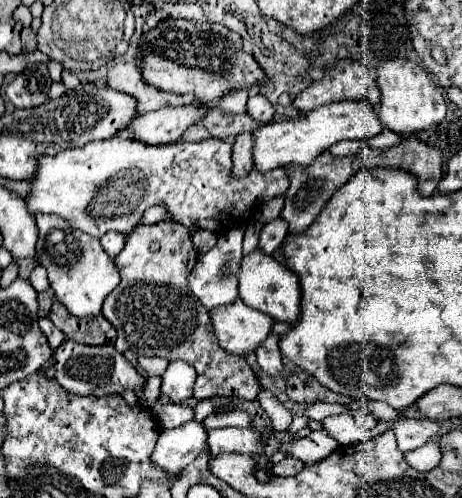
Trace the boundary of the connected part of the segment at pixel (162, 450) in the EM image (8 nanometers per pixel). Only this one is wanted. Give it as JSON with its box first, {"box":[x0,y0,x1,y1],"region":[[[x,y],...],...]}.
{"box":[152,421,208,471],"region":[[[198,421],[164,429],[152,453],[152,461],[168,471],[180,471],[200,457],[208,447],[208,431]]]}

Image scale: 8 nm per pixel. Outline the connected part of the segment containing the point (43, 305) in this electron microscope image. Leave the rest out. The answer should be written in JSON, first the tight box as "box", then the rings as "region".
{"box":[38,289,54,317],"region":[[[46,289],[44,293],[38,295],[38,305],[40,305],[38,311],[40,311],[40,317],[48,317],[52,303],[54,303],[54,291],[52,289]]]}

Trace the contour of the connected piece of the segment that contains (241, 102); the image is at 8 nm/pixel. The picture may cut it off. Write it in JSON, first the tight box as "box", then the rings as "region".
{"box":[218,89,248,115],"region":[[[240,89],[240,91],[232,91],[232,93],[224,95],[218,101],[218,107],[230,115],[244,115],[246,113],[246,101],[248,101],[248,91]]]}

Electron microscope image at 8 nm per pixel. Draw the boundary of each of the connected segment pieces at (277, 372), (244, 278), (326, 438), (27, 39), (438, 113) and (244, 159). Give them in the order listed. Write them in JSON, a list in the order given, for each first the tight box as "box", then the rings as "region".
[{"box":[256,335,284,377],"region":[[[270,335],[258,349],[256,349],[256,357],[258,357],[258,365],[264,369],[264,373],[268,373],[270,377],[280,377],[284,371],[284,363],[282,363],[282,353],[280,353],[280,337],[278,335]]]},{"box":[240,249,302,325],"region":[[[254,249],[246,255],[240,263],[240,299],[266,315],[272,315],[278,321],[286,321],[294,325],[300,319],[300,303],[302,303],[302,289],[298,283],[298,275],[288,267],[280,265],[274,257],[264,255],[262,251]]]},{"box":[282,429,340,465],"region":[[[322,429],[322,431],[312,431],[308,437],[292,441],[290,445],[282,445],[282,449],[308,465],[308,463],[328,457],[338,445],[340,443],[336,439],[332,439],[326,429]]]},{"box":[22,27,36,53],"region":[[[30,27],[22,29],[22,53],[34,53],[36,51],[36,33]]]},{"box":[378,59,446,133],"region":[[[388,59],[378,67],[378,87],[382,93],[378,117],[386,129],[396,133],[412,133],[436,125],[446,115],[446,99],[430,75],[404,59]]]},{"box":[232,133,254,177],"region":[[[240,133],[236,137],[234,149],[232,149],[232,175],[244,177],[254,169],[252,163],[252,137],[250,133]]]}]

